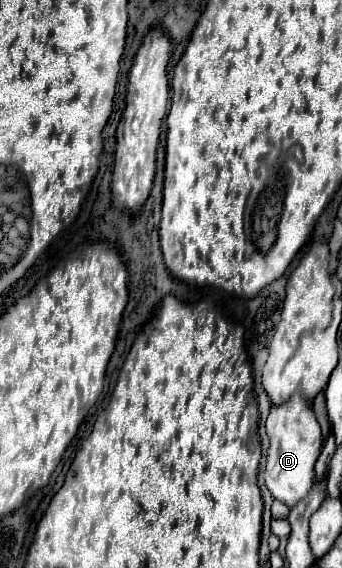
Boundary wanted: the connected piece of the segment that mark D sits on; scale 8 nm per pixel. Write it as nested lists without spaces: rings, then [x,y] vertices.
[[[292,395],[282,405],[274,405],[272,413],[268,417],[272,425],[268,437],[270,437],[270,449],[268,449],[268,461],[266,461],[266,487],[274,495],[274,499],[282,501],[292,509],[298,501],[302,501],[312,485],[314,485],[314,463],[322,451],[322,429],[316,421],[316,415],[308,401],[302,395]]]

